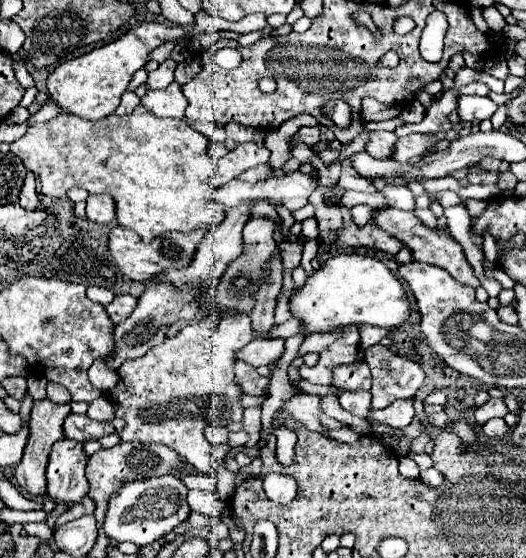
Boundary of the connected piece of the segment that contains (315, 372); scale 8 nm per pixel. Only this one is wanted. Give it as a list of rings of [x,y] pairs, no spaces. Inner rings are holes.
[[[345,327],[343,335],[333,345],[319,353],[316,366],[303,365],[299,368],[299,374],[312,384],[331,385],[333,369],[339,365],[353,363],[357,359],[357,351],[359,351],[357,327]]]

